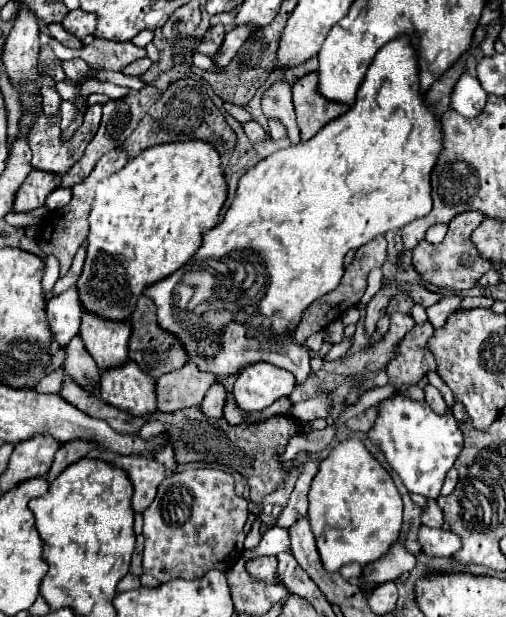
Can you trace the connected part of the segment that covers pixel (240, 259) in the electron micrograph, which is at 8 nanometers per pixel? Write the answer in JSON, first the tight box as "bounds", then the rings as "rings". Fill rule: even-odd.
{"bounds":[145,37,443,383],"rings":[[[407,37],[389,41],[375,55],[357,91],[355,107],[325,125],[321,133],[307,143],[291,145],[265,157],[239,179],[235,199],[229,205],[223,221],[203,233],[203,243],[195,253],[195,257],[215,257],[225,261],[189,261],[177,273],[147,287],[145,295],[157,307],[159,329],[175,335],[185,345],[183,349],[187,351],[189,363],[195,363],[199,371],[213,373],[215,379],[221,381],[237,375],[249,365],[265,361],[293,373],[295,381],[303,383],[311,371],[311,355],[305,345],[297,345],[291,337],[301,321],[303,311],[315,299],[327,295],[339,285],[343,277],[345,253],[359,249],[389,229],[401,229],[431,211],[433,203],[429,177],[435,167],[435,159],[443,149],[443,133],[441,121],[435,121],[425,105],[425,97],[419,93],[417,73],[417,59],[411,41]],[[219,267],[223,271],[227,267],[229,273],[225,279],[231,281],[233,289],[217,287],[213,299],[201,303],[195,311],[179,309],[177,287],[181,285],[183,275],[197,269],[219,273]]]}

